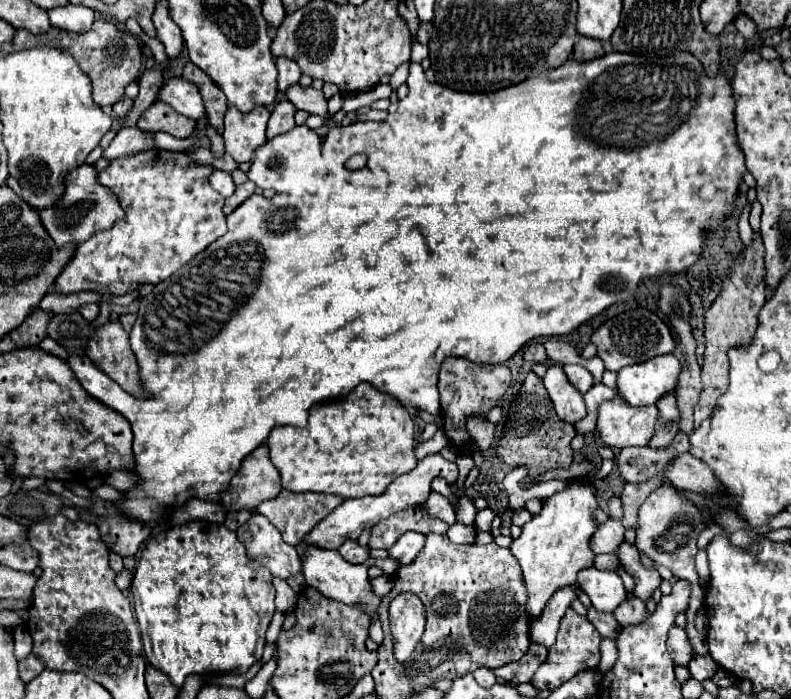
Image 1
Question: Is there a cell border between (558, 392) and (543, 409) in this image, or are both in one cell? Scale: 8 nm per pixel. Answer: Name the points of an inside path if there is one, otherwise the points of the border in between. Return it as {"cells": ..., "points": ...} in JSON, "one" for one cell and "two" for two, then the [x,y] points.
{"cells":"two","points":[[543,379],[545,388],[547,389],[549,398],[553,403],[557,416],[559,416],[561,420],[564,420],[565,422],[574,425]]}

